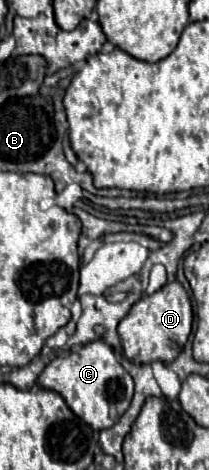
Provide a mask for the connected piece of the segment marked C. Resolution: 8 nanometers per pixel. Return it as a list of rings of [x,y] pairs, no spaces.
[[[95,339],[81,349],[55,357],[39,375],[39,385],[59,393],[67,401],[69,409],[97,431],[115,425],[115,421],[119,421],[119,417],[127,411],[133,397],[131,375],[115,359],[111,345],[103,339]]]

